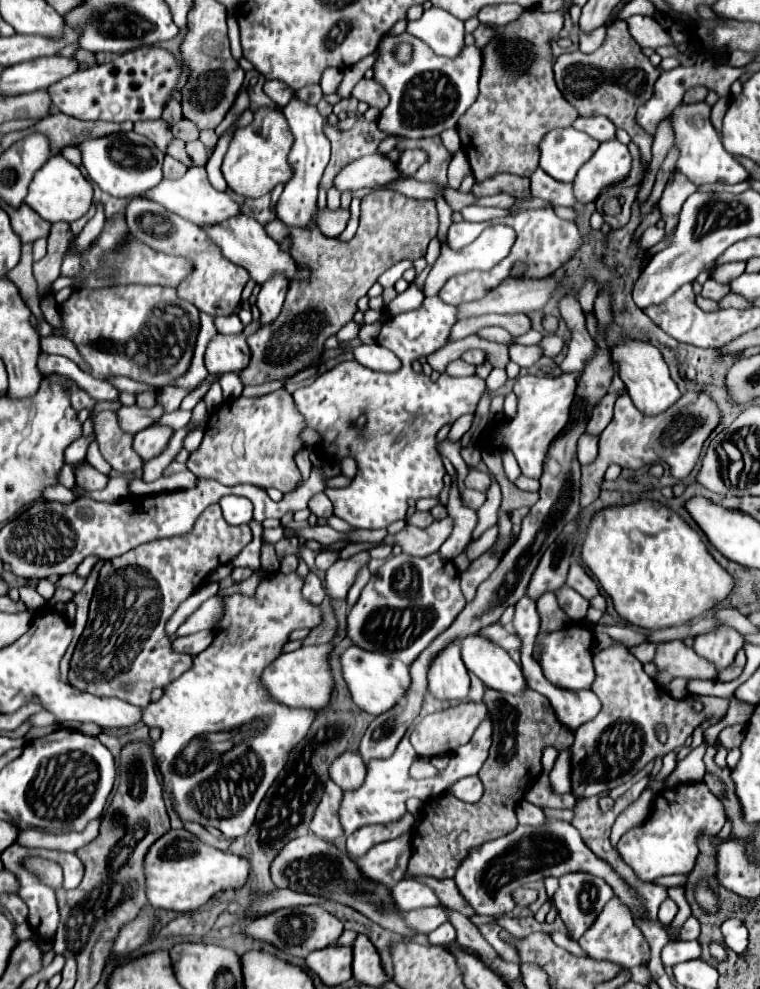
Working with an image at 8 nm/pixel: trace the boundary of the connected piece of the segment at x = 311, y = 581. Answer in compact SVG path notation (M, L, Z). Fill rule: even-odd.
M309 573L305 579L303 597L313 605L319 605L323 601L323 581L315 573Z

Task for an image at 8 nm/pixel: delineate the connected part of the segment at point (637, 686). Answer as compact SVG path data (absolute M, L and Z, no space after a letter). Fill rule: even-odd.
M615 641L613 645L601 649L593 657L595 665L595 681L591 691L601 701L601 711L595 719L581 725L575 731L575 741L569 747L571 751L571 787L575 797L591 797L601 795L625 781L629 781L639 769L643 769L657 755L665 755L675 747L683 745L687 737L693 733L697 725L715 715L725 715L729 707L729 699L717 699L712 696L691 694L683 700L673 699L651 679L638 659L631 651ZM692 701L700 701L705 705L701 713L691 711ZM657 725L665 725L667 743L661 745L657 739Z

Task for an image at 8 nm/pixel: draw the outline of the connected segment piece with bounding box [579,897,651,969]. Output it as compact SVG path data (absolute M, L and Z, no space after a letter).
M613 897L605 905L605 909L595 919L595 923L579 939L579 945L583 947L585 953L589 953L589 957L593 957L597 961L613 961L613 963L621 963L623 967L629 967L629 969L647 965L651 959L649 943L645 941L641 929L633 923L629 909L617 897Z

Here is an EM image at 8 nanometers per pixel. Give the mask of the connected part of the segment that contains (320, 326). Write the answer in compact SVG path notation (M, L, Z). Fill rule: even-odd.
M371 191L361 199L361 221L351 241L329 239L319 229L287 229L279 219L265 225L277 243L289 233L293 237L291 255L301 267L309 267L309 281L291 281L285 305L273 325L263 325L247 337L251 363L239 373L243 385L289 379L323 353L325 341L349 323L357 311L357 299L367 295L377 277L401 259L419 259L429 241L437 235L439 219L433 199L411 199L393 191Z

